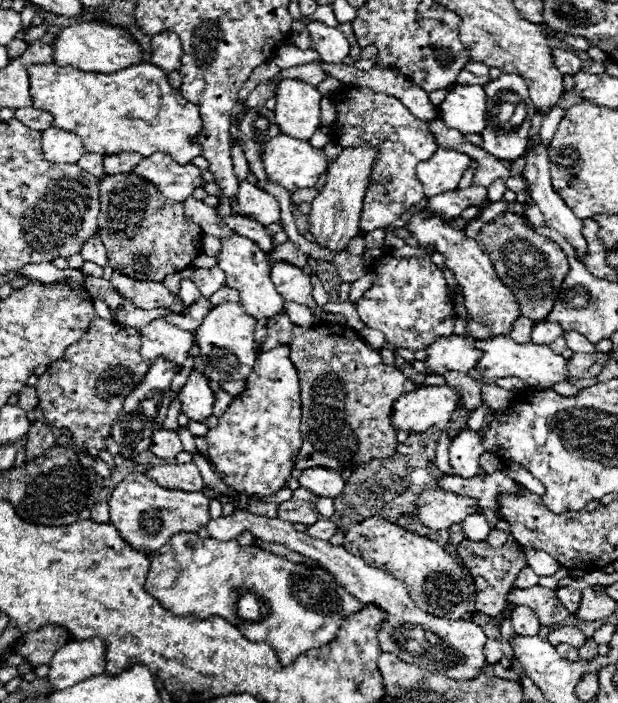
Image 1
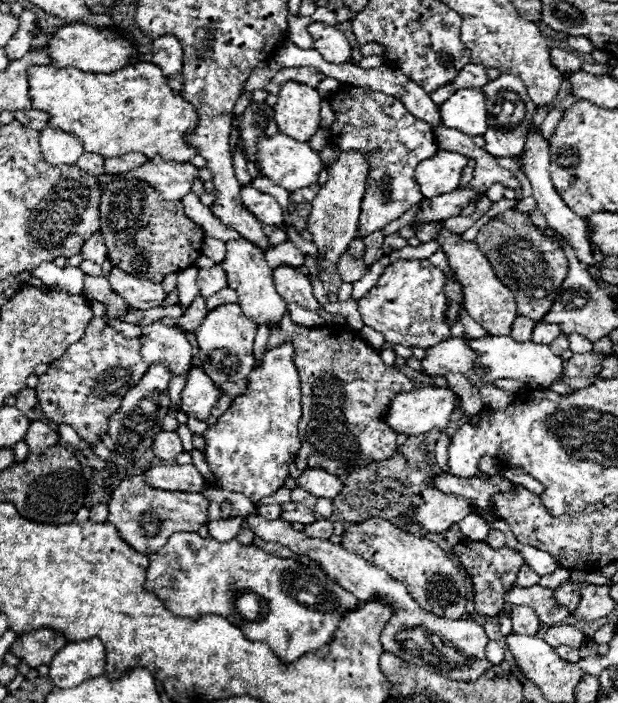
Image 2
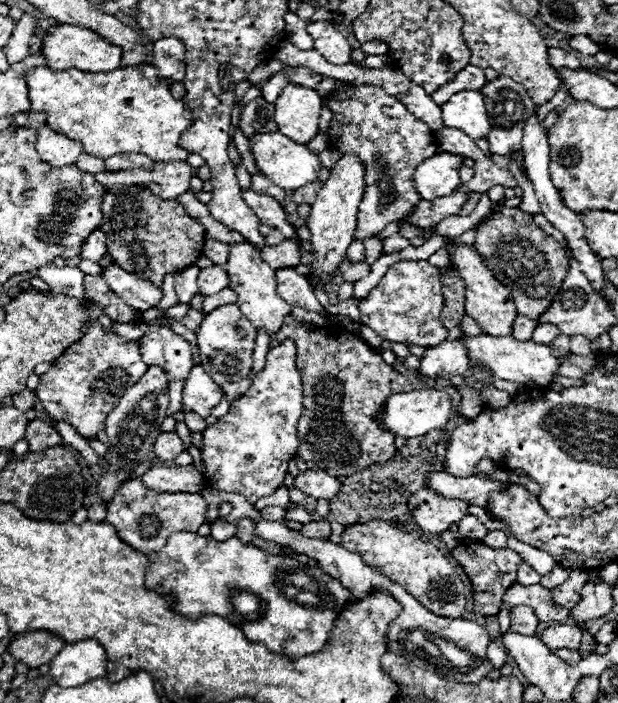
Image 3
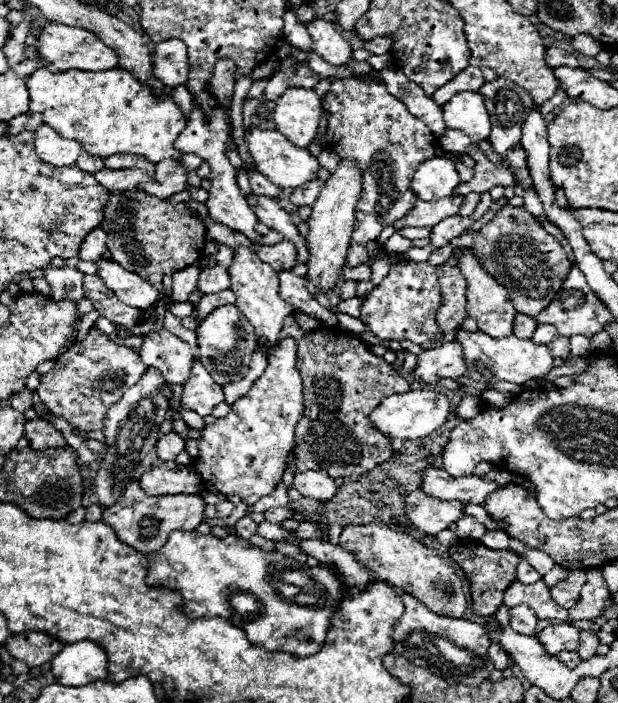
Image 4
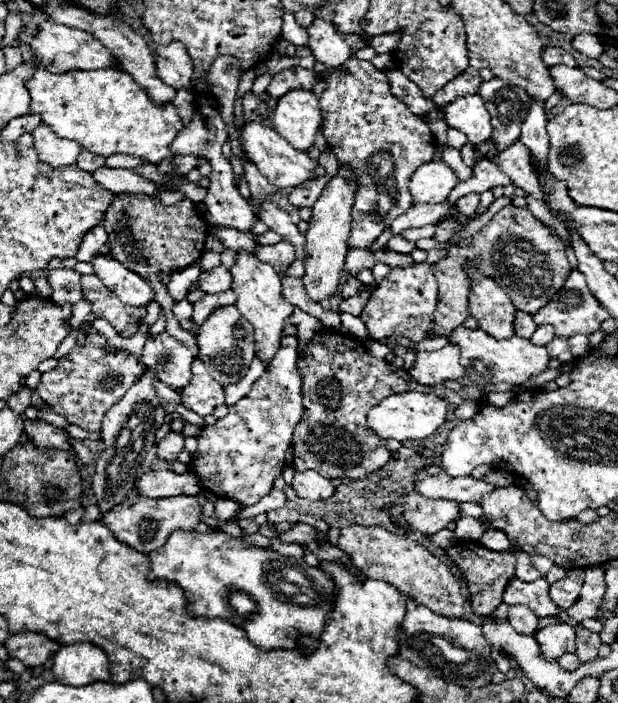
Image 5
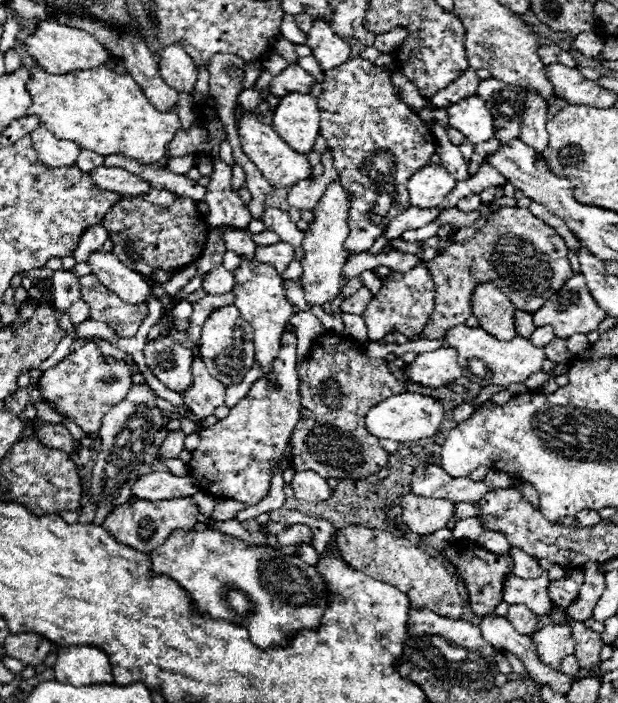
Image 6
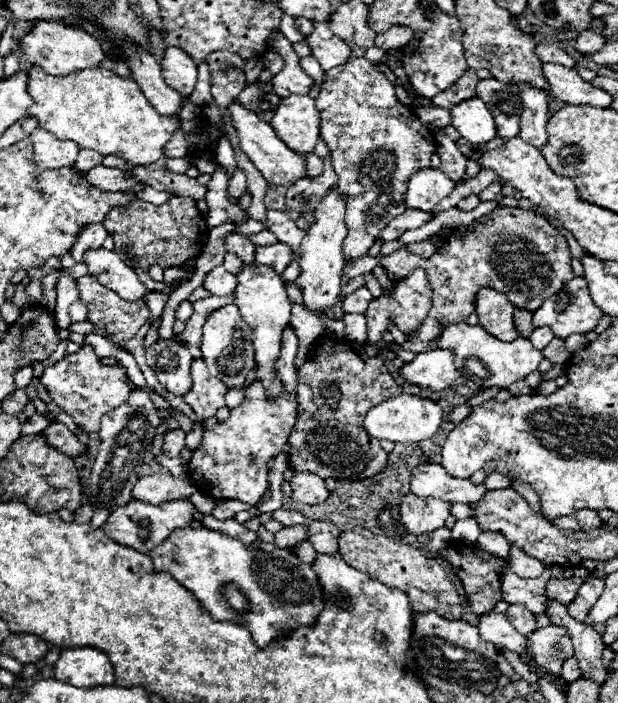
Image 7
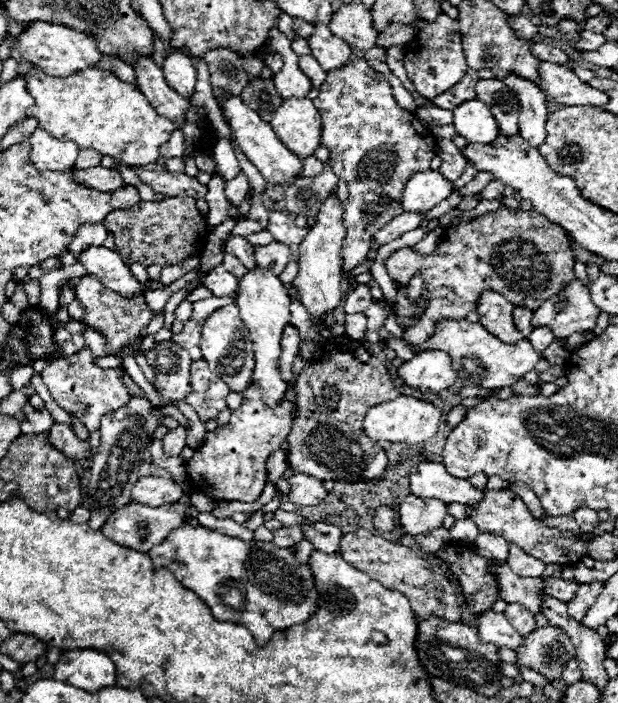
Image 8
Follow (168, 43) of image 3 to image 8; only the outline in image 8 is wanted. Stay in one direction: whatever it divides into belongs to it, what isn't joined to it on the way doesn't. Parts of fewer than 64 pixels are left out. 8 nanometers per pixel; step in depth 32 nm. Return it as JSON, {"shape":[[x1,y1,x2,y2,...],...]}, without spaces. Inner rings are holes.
{"shape":[[170,52,162,64,162,72,170,88,174,88,182,98,190,100,196,84,196,68,190,58,180,52]]}

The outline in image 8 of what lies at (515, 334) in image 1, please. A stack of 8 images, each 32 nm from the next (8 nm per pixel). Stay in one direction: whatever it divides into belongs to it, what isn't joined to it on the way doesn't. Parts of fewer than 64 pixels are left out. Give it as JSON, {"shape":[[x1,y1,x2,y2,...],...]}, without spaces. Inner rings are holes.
{"shape":[[520,306,514,308,514,324,516,324,516,328,518,328,524,336,528,336,528,334,532,332,530,320,532,320,532,310,520,308]]}

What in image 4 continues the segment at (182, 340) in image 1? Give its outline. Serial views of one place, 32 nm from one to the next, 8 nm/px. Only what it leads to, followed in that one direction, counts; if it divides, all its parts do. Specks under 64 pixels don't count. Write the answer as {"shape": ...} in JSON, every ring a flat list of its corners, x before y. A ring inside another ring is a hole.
{"shape":[[166,328,146,334,140,358,148,368,158,368,166,384,186,384,194,362,190,346,170,334]]}

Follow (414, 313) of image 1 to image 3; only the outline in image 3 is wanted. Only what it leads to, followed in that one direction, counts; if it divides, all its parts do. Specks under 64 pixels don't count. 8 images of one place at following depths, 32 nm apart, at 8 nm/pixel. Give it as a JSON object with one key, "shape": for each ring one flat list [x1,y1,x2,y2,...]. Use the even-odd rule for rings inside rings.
{"shape":[[396,262,390,266,382,282,370,290,366,298,360,300,360,316,362,324,370,326,378,336,388,342,412,342,416,346,434,346,446,338,446,330,442,328,438,314,444,306,442,284,438,268,422,262]]}

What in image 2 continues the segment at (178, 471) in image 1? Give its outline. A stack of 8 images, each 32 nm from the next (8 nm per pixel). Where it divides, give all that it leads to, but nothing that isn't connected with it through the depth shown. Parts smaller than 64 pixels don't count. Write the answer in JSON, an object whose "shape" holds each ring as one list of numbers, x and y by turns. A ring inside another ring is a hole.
{"shape":[[194,464,152,466,144,476,146,482,154,488,166,488,178,492,200,492,206,486,202,474,196,470]]}

